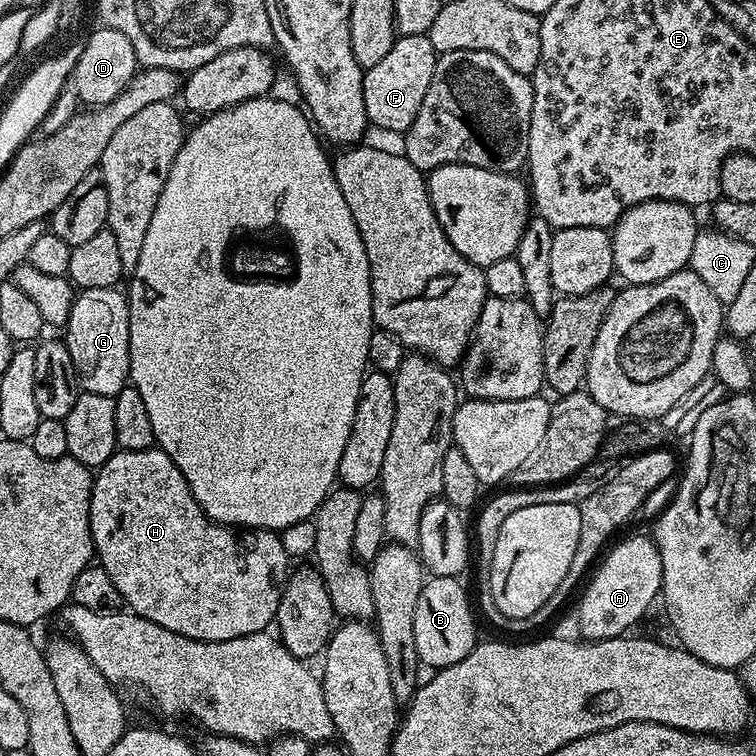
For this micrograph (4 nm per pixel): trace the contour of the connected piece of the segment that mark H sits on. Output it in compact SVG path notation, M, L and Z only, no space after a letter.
M153 446L146 450L130 450L129 452L117 450L105 464L95 469L88 517L95 559L99 567L104 568L106 574L110 574L110 582L114 582L116 593L120 595L121 601L137 616L146 618L158 626L166 626L166 630L174 630L174 634L210 642L222 642L230 638L242 638L246 634L262 632L275 621L280 597L284 591L284 582L290 575L290 557L286 554L279 535L269 532L266 528L228 527L211 520L194 498L182 470L178 470L178 466L174 466L174 462L170 462L168 455L160 448Z

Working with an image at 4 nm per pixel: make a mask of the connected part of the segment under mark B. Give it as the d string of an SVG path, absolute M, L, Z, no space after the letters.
M455 576L425 579L424 589L418 598L418 610L414 610L414 643L418 645L418 658L420 663L428 663L437 670L462 662L462 658L475 650L478 643L472 604L460 582Z

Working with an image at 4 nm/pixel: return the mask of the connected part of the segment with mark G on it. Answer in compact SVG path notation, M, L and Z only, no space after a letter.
M94 287L77 291L76 300L70 306L70 318L62 329L62 339L66 350L70 352L70 362L74 364L76 379L83 391L115 398L129 383L130 314L127 295L119 287Z

